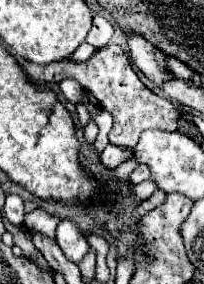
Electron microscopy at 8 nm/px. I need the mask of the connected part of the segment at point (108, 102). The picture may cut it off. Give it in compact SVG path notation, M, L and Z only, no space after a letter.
M105 45L105 47L97 49L83 63L75 63L73 59L65 59L65 61L57 61L57 63L49 63L45 67L41 67L37 63L29 63L29 61L19 59L19 65L25 69L27 77L33 83L61 83L67 77L79 81L81 87L97 99L99 107L113 115L113 127L109 131L109 143L113 143L113 145L123 145L123 147L133 149L137 145L139 133L143 133L145 129L177 131L179 109L169 99L155 95L153 91L149 91L141 83L137 73L131 69L127 53L119 45Z

